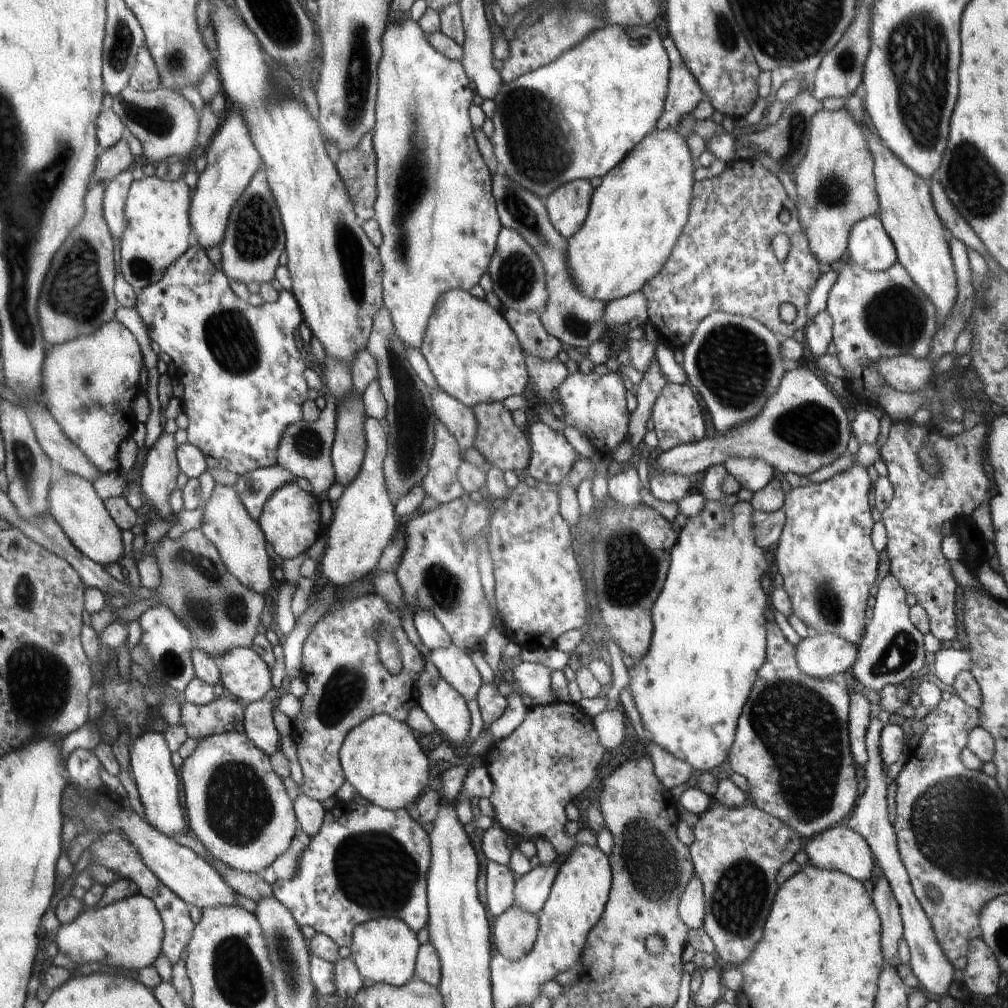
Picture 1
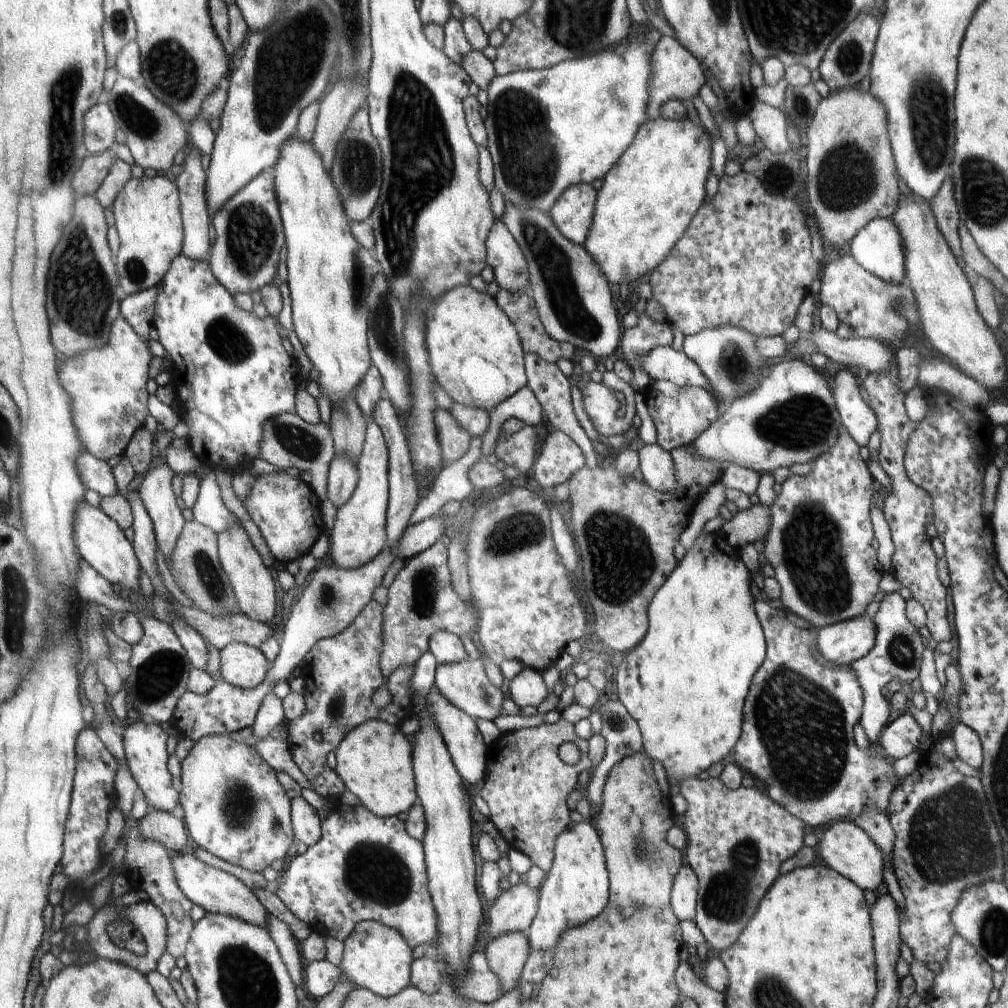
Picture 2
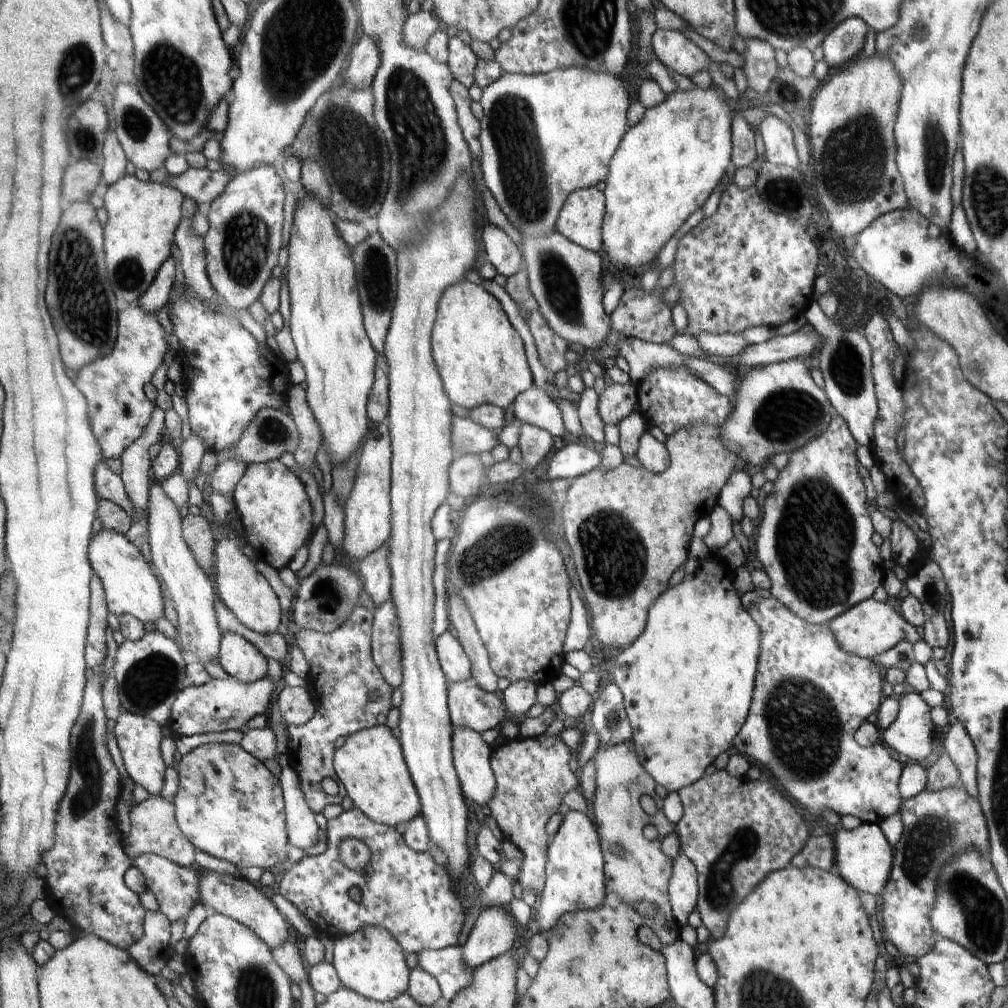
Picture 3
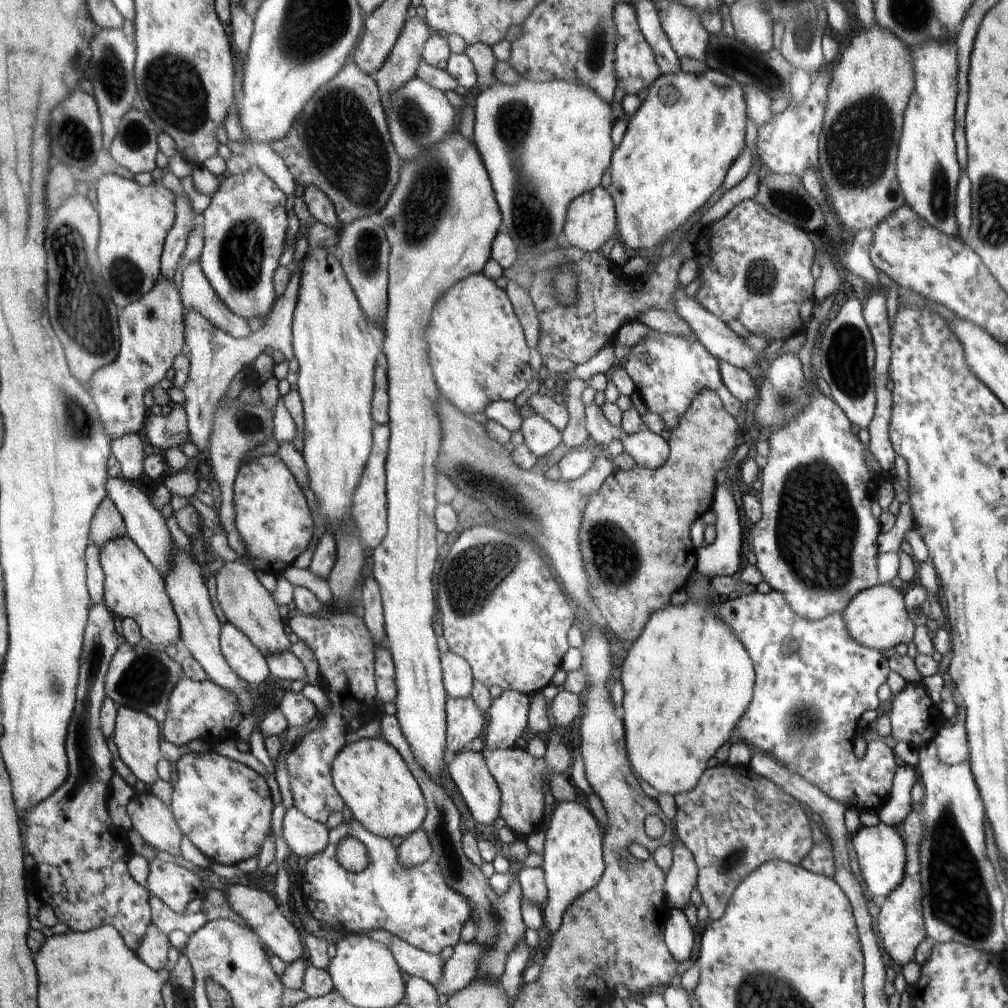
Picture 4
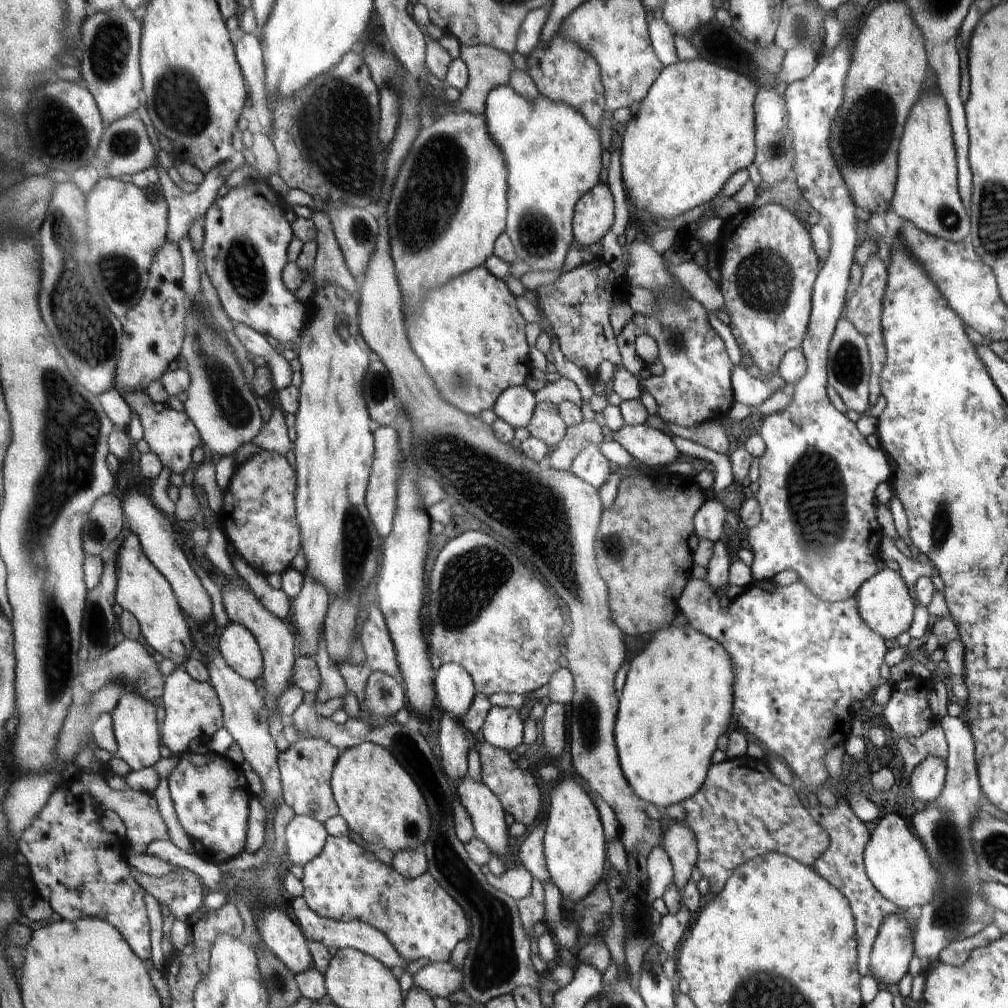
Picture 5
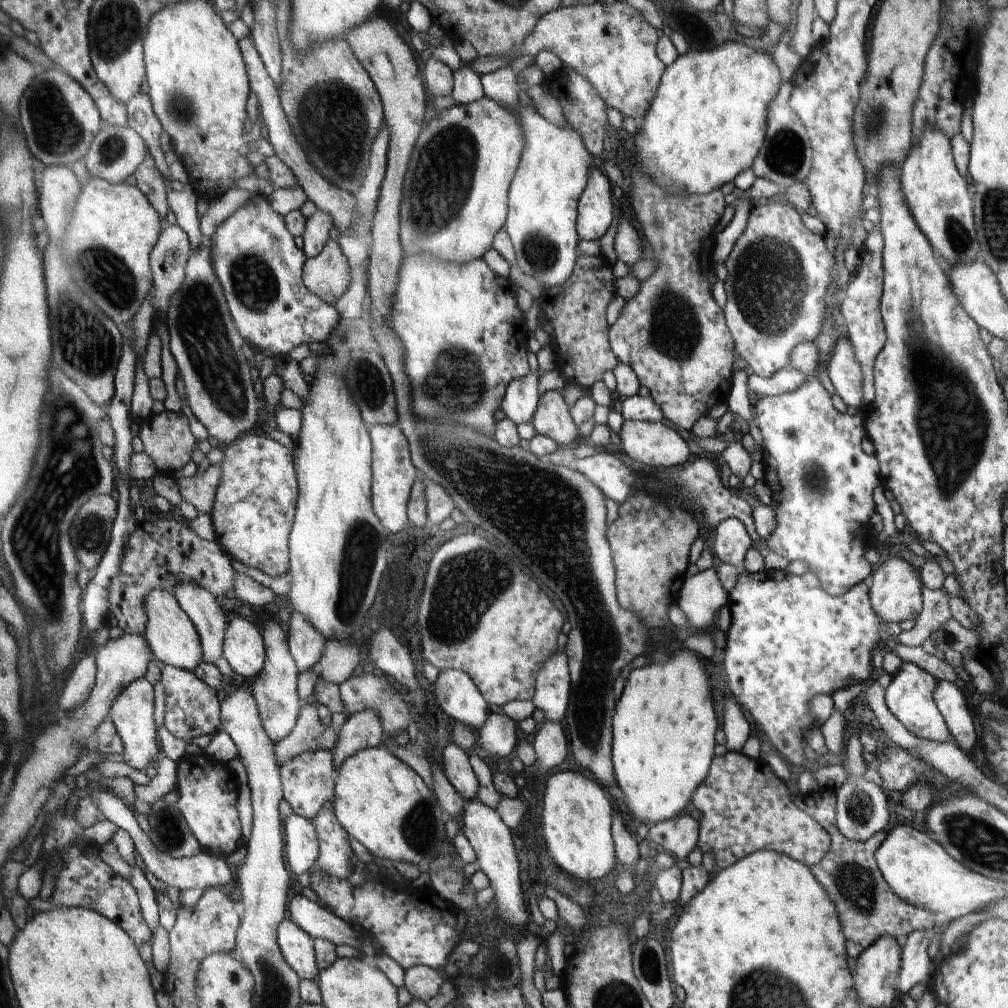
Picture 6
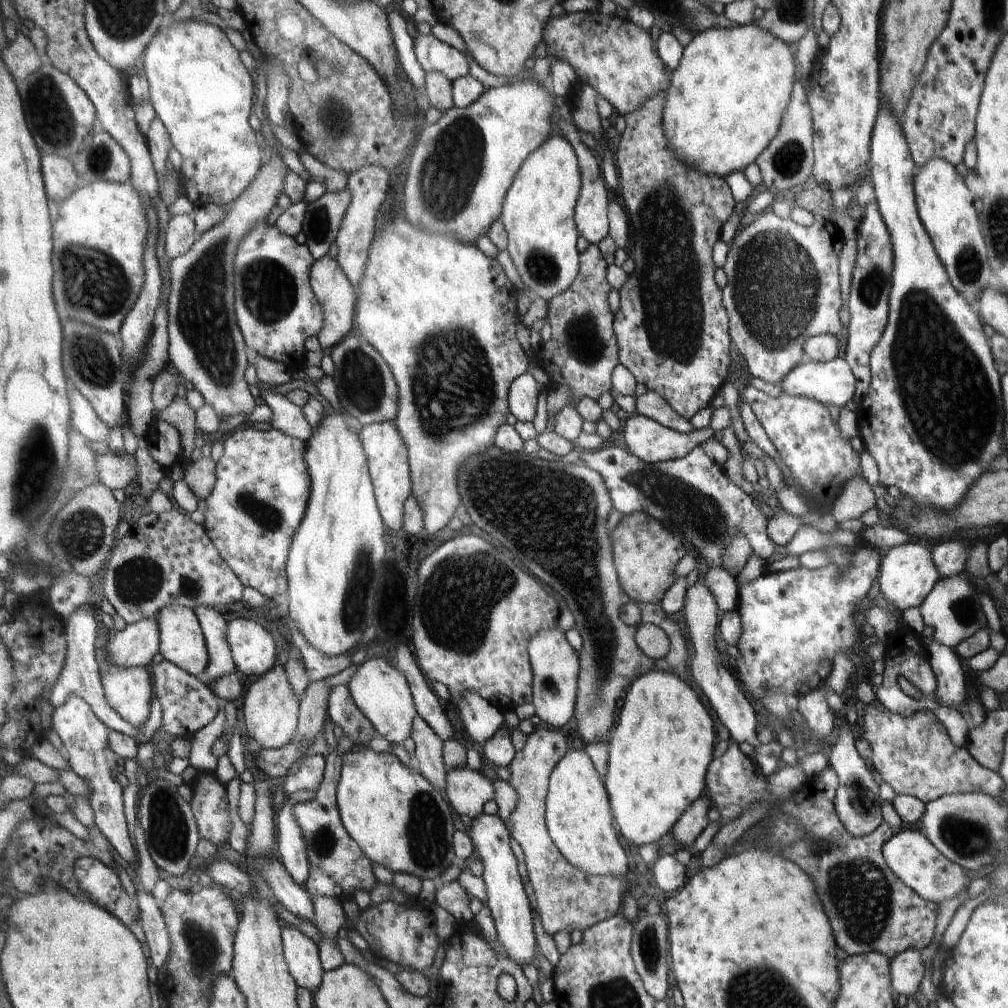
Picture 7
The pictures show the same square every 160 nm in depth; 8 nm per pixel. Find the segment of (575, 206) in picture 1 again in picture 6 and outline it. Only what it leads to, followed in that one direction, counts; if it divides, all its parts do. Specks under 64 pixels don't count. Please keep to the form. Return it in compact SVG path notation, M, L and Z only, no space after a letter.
M594 166L592 184L587 185L588 192L583 192L584 200L580 200L580 238L598 240L607 234L614 218L610 182L606 175Z

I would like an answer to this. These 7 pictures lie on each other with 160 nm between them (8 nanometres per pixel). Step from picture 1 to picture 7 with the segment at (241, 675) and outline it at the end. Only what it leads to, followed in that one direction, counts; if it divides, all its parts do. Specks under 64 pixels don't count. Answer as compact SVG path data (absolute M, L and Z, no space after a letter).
M232 620L227 624L227 642L236 669L244 676L263 676L274 668L274 638L260 624Z

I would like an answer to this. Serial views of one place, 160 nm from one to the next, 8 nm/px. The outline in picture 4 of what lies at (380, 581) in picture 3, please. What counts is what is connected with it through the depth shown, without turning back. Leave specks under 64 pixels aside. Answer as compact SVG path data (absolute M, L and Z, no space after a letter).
M373 574L364 581L362 586L362 602L360 604L364 606L365 610L363 619L371 631L371 637L376 647L379 647L384 643L385 620L379 582L373 577Z

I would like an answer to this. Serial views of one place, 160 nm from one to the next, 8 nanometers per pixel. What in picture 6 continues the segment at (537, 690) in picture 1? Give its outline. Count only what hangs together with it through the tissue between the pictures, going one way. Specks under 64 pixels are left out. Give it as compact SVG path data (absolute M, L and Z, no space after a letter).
M489 712L489 717L479 728L478 744L490 754L508 756L517 748L518 725L506 713Z

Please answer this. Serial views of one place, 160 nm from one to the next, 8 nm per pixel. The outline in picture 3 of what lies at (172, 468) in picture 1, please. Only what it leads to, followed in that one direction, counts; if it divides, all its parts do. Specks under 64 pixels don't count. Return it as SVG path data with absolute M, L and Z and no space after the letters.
M152 484L148 498L148 531L146 540L150 548L151 566L162 581L163 592L170 596L176 610L176 629L178 642L185 650L190 650L205 664L219 660L221 647L219 620L216 617L216 592L212 582L208 580L208 572L196 561L186 538L183 537L183 518L176 504L166 496L160 484Z

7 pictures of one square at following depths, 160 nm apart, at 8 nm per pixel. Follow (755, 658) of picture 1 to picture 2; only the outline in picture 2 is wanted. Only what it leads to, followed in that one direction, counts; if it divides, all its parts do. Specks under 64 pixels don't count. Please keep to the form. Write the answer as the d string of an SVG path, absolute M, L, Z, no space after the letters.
M704 530L696 537L693 547L686 550L684 557L680 560L678 568L672 573L672 580L668 580L668 584L660 587L660 592L656 591L656 600L652 601L652 608L647 608L647 615L652 616L652 632L647 632L646 638L638 646L628 651L626 657L617 667L616 674L616 694L618 700L624 705L628 714L636 719L641 737L643 738L644 753L652 760L661 762L666 769L670 795L679 792L679 782L691 776L697 776L702 770L708 770L708 766L712 766L714 762L721 762L730 754L730 750L738 742L741 735L743 706L746 695L748 694L752 677L760 665L764 662L767 646L762 625L760 624L758 613L755 611L754 600L750 596L750 574L748 568L744 566L744 562L736 556L726 554L726 550L722 552L716 546L716 534L709 533Z

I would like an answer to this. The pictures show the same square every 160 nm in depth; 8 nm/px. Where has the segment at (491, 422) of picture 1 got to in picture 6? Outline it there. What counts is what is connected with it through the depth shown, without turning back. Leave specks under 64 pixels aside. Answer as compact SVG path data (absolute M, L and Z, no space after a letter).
M561 390L546 391L539 396L537 409L535 410L532 422L538 435L544 435L551 438L560 447L572 446L578 440L578 427L572 420L569 406L563 399Z

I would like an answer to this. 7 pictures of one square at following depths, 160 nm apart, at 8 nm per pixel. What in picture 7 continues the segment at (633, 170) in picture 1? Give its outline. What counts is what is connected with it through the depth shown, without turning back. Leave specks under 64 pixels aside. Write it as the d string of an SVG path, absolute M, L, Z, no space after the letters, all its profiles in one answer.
M754 20L745 26L702 30L695 34L684 52L680 66L672 69L672 78L665 93L665 131L669 145L684 161L704 173L726 178L732 172L745 171L768 148L782 126L782 116L790 104L796 83L796 60L792 51L786 42L760 28Z

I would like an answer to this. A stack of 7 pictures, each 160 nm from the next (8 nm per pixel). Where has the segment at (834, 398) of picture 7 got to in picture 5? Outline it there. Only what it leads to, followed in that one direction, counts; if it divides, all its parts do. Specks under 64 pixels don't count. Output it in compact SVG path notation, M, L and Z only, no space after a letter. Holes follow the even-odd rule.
M840 317L832 335L831 344L827 348L827 381L840 395L845 407L856 417L870 408L871 357L867 347L867 339L863 333L851 323L848 317ZM741 364L736 365L731 376L731 384L735 389L736 402L742 402L756 408L772 394L778 393L779 388L786 385L786 381L778 374L767 378L751 376Z

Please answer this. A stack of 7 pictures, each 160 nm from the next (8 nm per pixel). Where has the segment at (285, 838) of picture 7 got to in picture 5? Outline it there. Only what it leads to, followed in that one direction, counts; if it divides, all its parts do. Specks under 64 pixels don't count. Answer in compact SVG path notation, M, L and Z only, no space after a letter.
M295 815L286 826L285 850L294 865L304 866L322 852L328 833L325 825L306 815Z

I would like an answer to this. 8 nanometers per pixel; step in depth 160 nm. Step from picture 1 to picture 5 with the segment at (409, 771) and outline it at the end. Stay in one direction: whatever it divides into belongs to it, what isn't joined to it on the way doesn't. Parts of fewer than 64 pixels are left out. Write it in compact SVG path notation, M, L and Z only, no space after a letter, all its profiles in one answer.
M365 742L341 752L331 774L331 789L339 814L350 830L360 834L369 844L376 843L380 848L388 848L393 853L412 850L424 844L430 824L428 805L418 785L389 750Z

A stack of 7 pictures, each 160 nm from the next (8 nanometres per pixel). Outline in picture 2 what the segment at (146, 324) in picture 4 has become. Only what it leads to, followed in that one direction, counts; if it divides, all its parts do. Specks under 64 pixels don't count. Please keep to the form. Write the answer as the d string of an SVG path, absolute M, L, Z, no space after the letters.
M121 314L112 329L111 342L106 346L88 349L82 358L78 355L61 358L59 375L74 401L80 436L88 451L110 463L127 452L136 430L149 414L146 382L153 356L147 342Z

